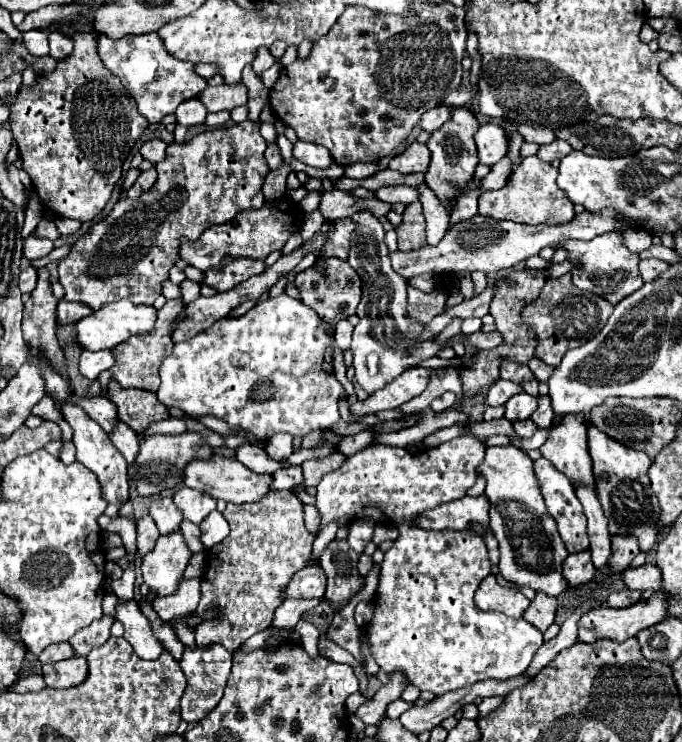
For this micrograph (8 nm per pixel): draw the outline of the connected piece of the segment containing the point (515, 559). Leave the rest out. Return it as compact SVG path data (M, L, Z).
M487 447L485 459L477 465L477 475L485 477L485 497L489 499L489 527L499 541L501 575L515 583L527 585L535 591L543 591L557 597L567 589L567 581L561 573L561 563L567 557L567 549L557 533L555 521L545 509L541 491L537 489L537 479L533 473L533 461L525 451L507 447Z

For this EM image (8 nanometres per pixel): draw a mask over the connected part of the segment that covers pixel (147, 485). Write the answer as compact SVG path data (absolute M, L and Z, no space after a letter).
M185 431L183 435L153 435L141 441L137 461L129 465L129 477L135 483L139 495L161 495L167 489L181 487L185 465L191 459L205 459L213 455L213 447L201 439L199 433Z

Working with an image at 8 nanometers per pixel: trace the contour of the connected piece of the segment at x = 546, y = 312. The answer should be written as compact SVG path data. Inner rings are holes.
M567 273L559 279L547 279L539 301L535 301L533 305L525 305L525 309L521 311L521 317L529 323L529 327L537 335L535 357L539 357L547 365L555 367L557 363L561 363L563 355L569 349L581 347L589 339L593 339L595 333L599 333L605 327L611 313L613 313L613 305L609 301L605 301L603 297L597 297L593 293L585 293L585 291L577 289L571 283L571 277Z

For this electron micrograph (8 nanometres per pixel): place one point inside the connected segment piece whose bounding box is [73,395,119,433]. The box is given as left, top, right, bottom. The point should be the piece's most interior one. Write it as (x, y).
(102, 410)

